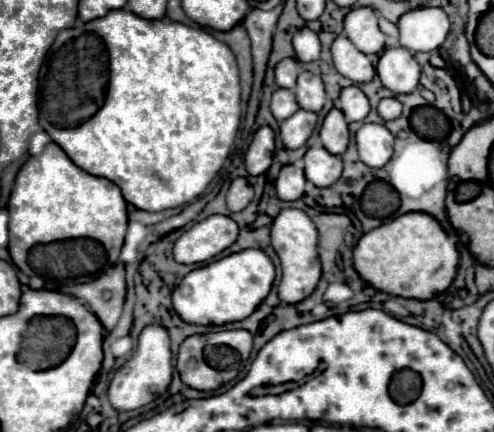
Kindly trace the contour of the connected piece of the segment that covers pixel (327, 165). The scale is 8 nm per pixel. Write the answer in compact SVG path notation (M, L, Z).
M311 146L303 156L303 170L309 182L313 182L317 188L327 188L341 178L343 162L323 146Z

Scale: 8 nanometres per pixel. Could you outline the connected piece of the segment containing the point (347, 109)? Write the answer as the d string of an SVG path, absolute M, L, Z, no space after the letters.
M347 86L347 88L343 88L337 106L341 108L341 112L345 114L345 118L349 122L363 120L369 114L369 100L361 92L359 86Z

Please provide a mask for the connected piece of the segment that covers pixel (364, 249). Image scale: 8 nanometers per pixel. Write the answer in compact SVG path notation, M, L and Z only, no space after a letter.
M407 212L363 234L353 250L353 260L355 270L373 288L393 296L429 300L451 286L459 266L459 250L437 220L423 216L423 212Z

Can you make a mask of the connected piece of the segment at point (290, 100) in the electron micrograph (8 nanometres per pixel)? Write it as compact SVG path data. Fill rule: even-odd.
M277 88L273 92L273 98L271 98L271 112L273 116L281 122L285 120L287 116L295 114L299 110L299 104L295 100L295 94L293 90L285 90L285 88Z

